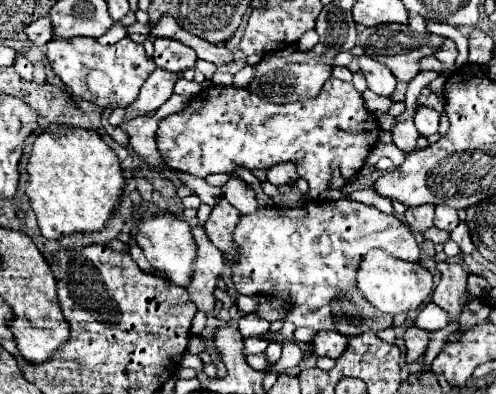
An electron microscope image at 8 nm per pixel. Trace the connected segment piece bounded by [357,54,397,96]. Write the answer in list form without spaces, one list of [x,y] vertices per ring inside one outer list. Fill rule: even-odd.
[[[365,54],[357,56],[357,62],[359,62],[361,72],[367,78],[367,88],[371,92],[381,94],[381,96],[391,96],[393,94],[397,80],[385,64],[379,64],[379,62],[375,62],[373,58],[369,58]]]

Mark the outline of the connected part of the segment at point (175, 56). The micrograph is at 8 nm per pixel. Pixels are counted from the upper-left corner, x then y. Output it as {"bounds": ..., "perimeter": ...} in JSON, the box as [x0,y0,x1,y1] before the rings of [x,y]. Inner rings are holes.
{"bounds":[155,40,197,72],"perimeter":[[[155,40],[155,64],[163,70],[185,72],[197,62],[195,50],[179,44],[177,40]]]}

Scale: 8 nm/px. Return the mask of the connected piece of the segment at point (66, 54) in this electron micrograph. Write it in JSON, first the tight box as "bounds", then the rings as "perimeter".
{"bounds":[45,36,155,108],"perimeter":[[[129,36],[109,48],[101,46],[95,38],[53,38],[47,42],[45,54],[53,72],[75,96],[103,108],[109,104],[129,106],[137,98],[143,82],[155,70],[155,64],[145,56],[143,46],[133,42]]]}

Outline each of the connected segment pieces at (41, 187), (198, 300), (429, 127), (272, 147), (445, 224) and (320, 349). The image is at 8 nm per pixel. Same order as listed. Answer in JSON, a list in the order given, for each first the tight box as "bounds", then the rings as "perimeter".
[{"bounds":[27,124,127,240],"perimeter":[[[55,124],[35,140],[27,172],[27,196],[37,216],[41,234],[49,240],[103,230],[127,186],[119,156],[97,132],[81,128],[55,132]]]},{"bounds":[187,226,225,314],"perimeter":[[[195,226],[191,230],[197,242],[197,260],[195,260],[195,276],[191,288],[187,288],[191,300],[197,304],[197,310],[211,314],[215,306],[215,288],[217,280],[223,276],[225,260],[221,250],[217,250],[207,238],[203,226]]]},{"bounds":[415,108,439,136],"perimeter":[[[419,108],[417,114],[415,114],[415,126],[419,130],[421,136],[431,136],[431,134],[437,134],[437,128],[439,128],[439,114],[433,110],[433,108]]]},{"bounds":[157,78,379,200],"perimeter":[[[329,78],[315,100],[295,102],[295,104],[271,104],[247,88],[233,88],[233,86],[209,86],[201,90],[181,112],[167,116],[159,122],[157,128],[157,148],[161,156],[171,168],[189,172],[193,176],[205,178],[213,172],[233,172],[237,166],[245,166],[249,170],[255,168],[269,168],[279,162],[293,162],[297,166],[297,174],[309,182],[309,192],[305,200],[317,200],[323,190],[327,190],[331,174],[333,174],[333,160],[339,160],[339,170],[343,178],[351,178],[359,172],[365,164],[369,152],[375,148],[379,140],[379,122],[373,112],[367,110],[365,98],[361,92],[355,90],[353,82],[343,82],[337,78]]]},{"bounds":[435,206,459,232],"perimeter":[[[435,206],[435,226],[437,226],[439,230],[451,232],[457,224],[459,224],[459,216],[457,216],[457,210],[455,210],[455,208]]]},{"bounds":[309,330,347,358],"perimeter":[[[321,330],[315,334],[315,338],[309,342],[311,350],[315,356],[329,356],[329,358],[337,358],[345,346],[347,340],[343,334],[339,332],[329,332],[329,330]]]}]

